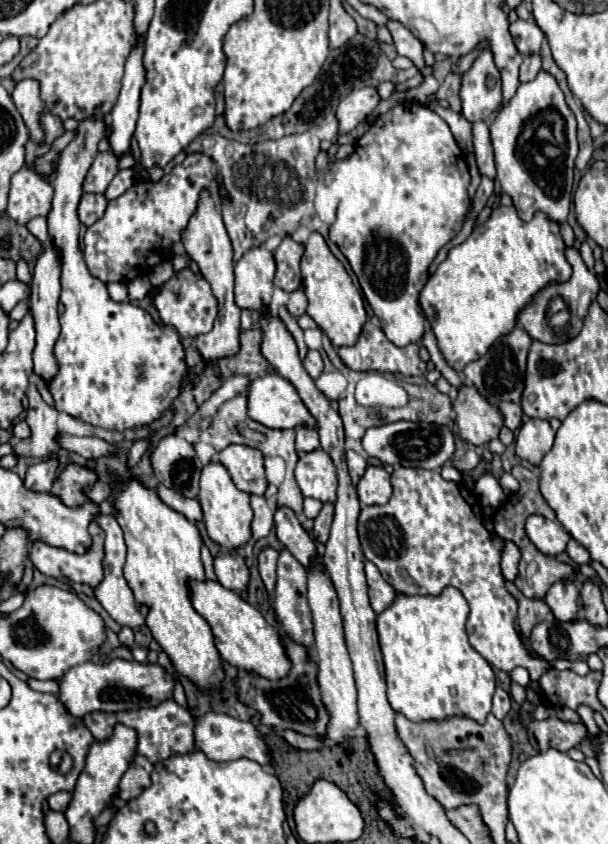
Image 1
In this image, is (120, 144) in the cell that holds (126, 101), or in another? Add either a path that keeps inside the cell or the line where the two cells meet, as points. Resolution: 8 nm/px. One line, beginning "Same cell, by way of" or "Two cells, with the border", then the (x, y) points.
Same cell, by way of (122, 123)

